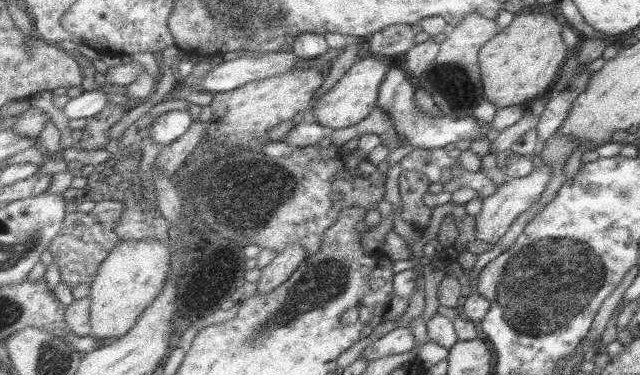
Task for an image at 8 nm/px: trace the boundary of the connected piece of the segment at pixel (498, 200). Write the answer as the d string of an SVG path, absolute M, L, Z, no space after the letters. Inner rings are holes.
M486 154L481 157L480 172L490 183L494 185L494 194L483 197L482 209L475 217L475 235L474 240L496 245L498 238L502 237L510 228L510 225L524 212L532 203L539 202L539 197L546 189L550 181L550 168L543 163L543 166L533 168L530 174L522 177L508 177L504 174L503 169L496 167L496 154Z

